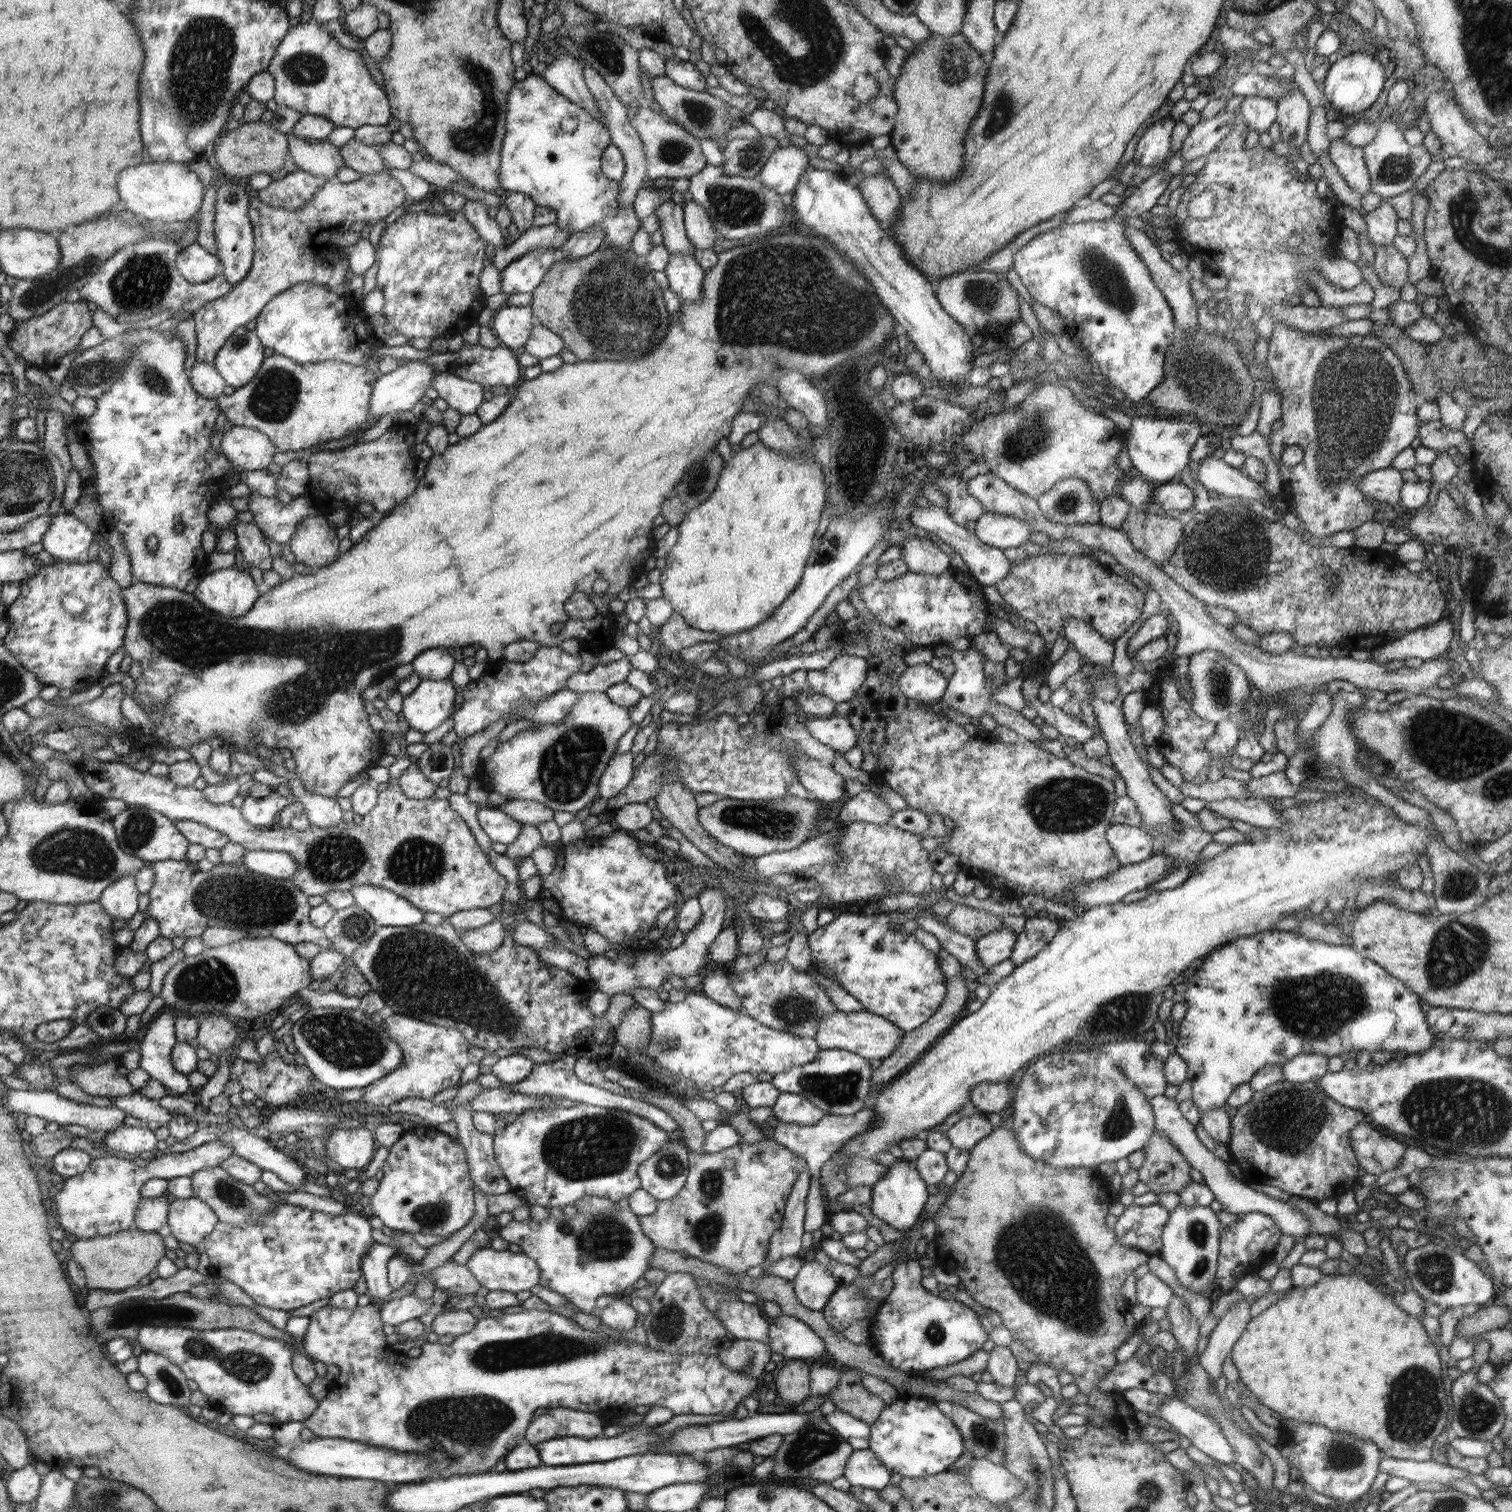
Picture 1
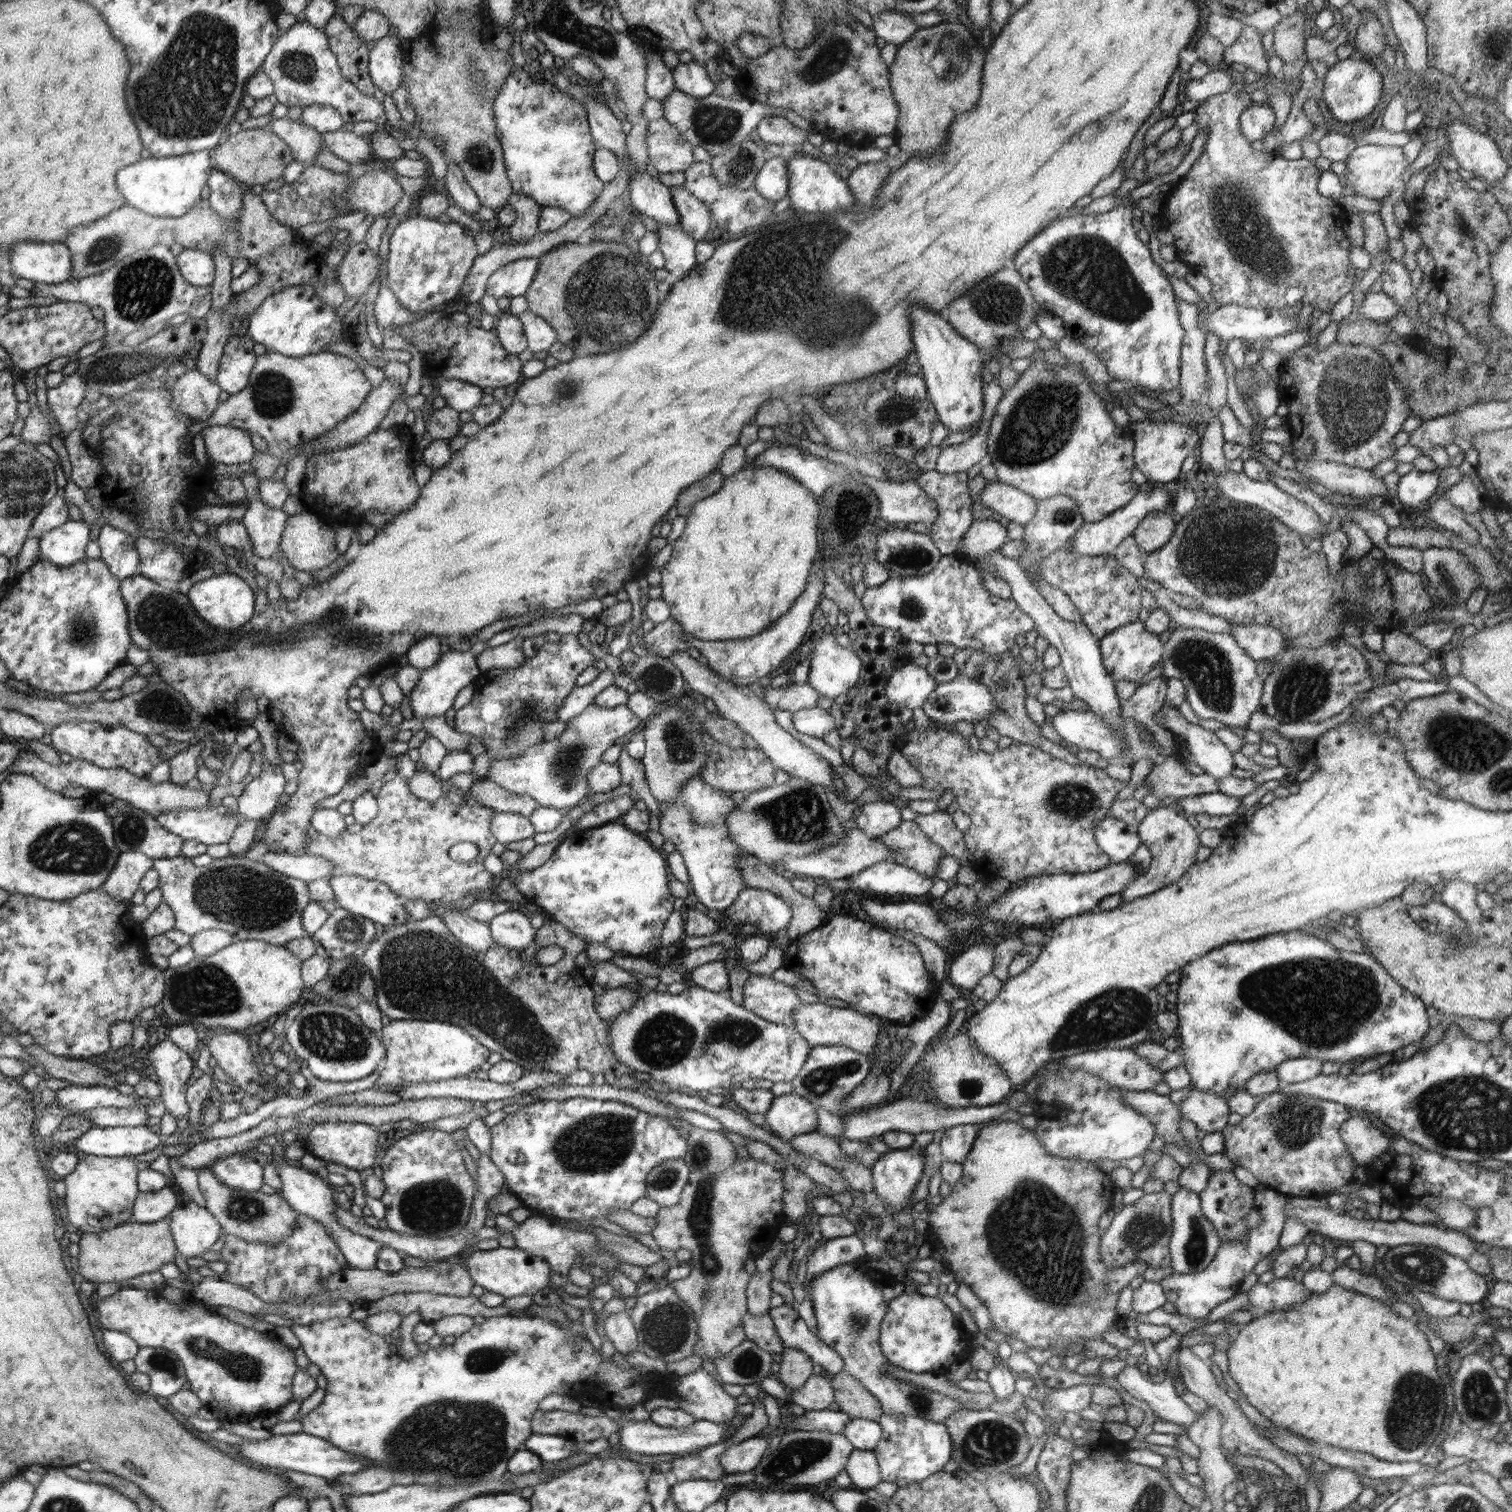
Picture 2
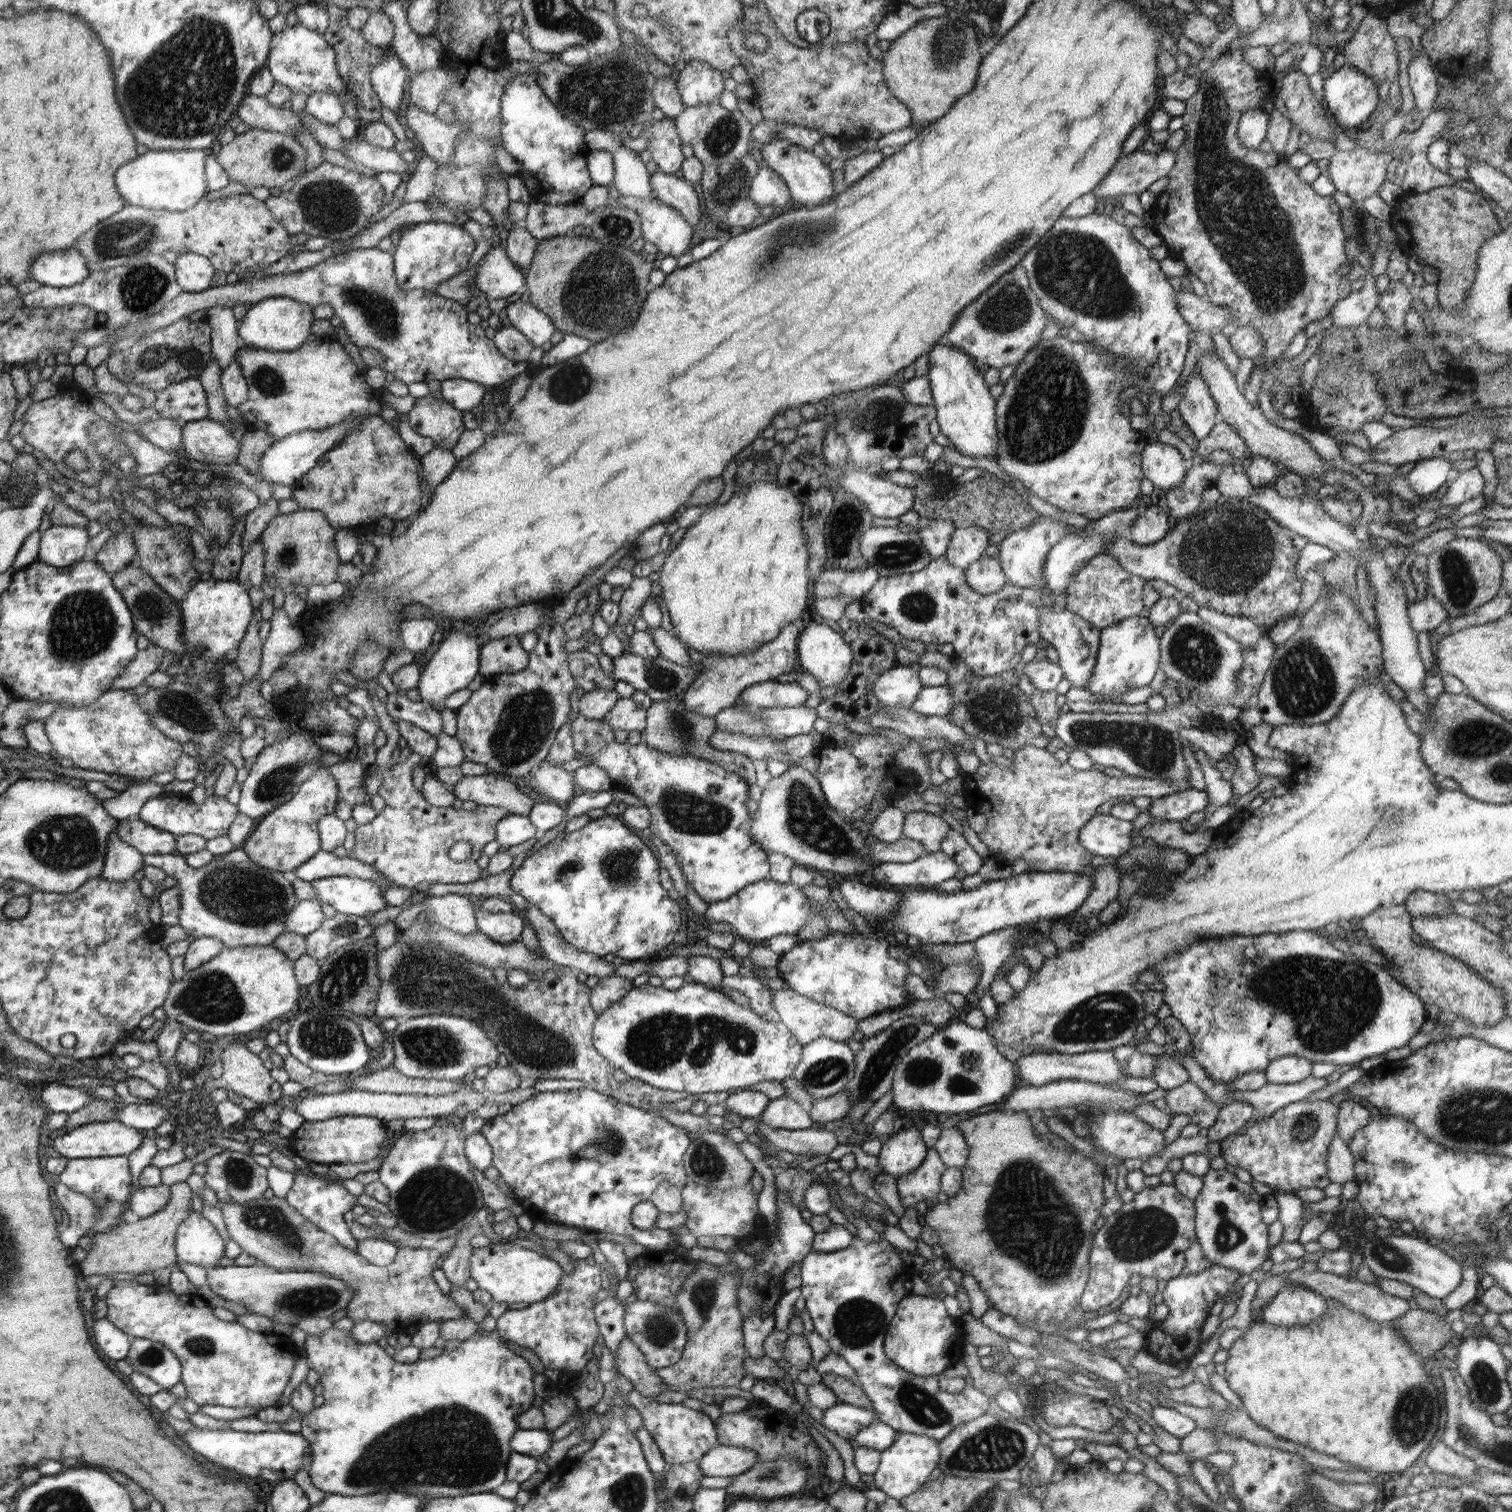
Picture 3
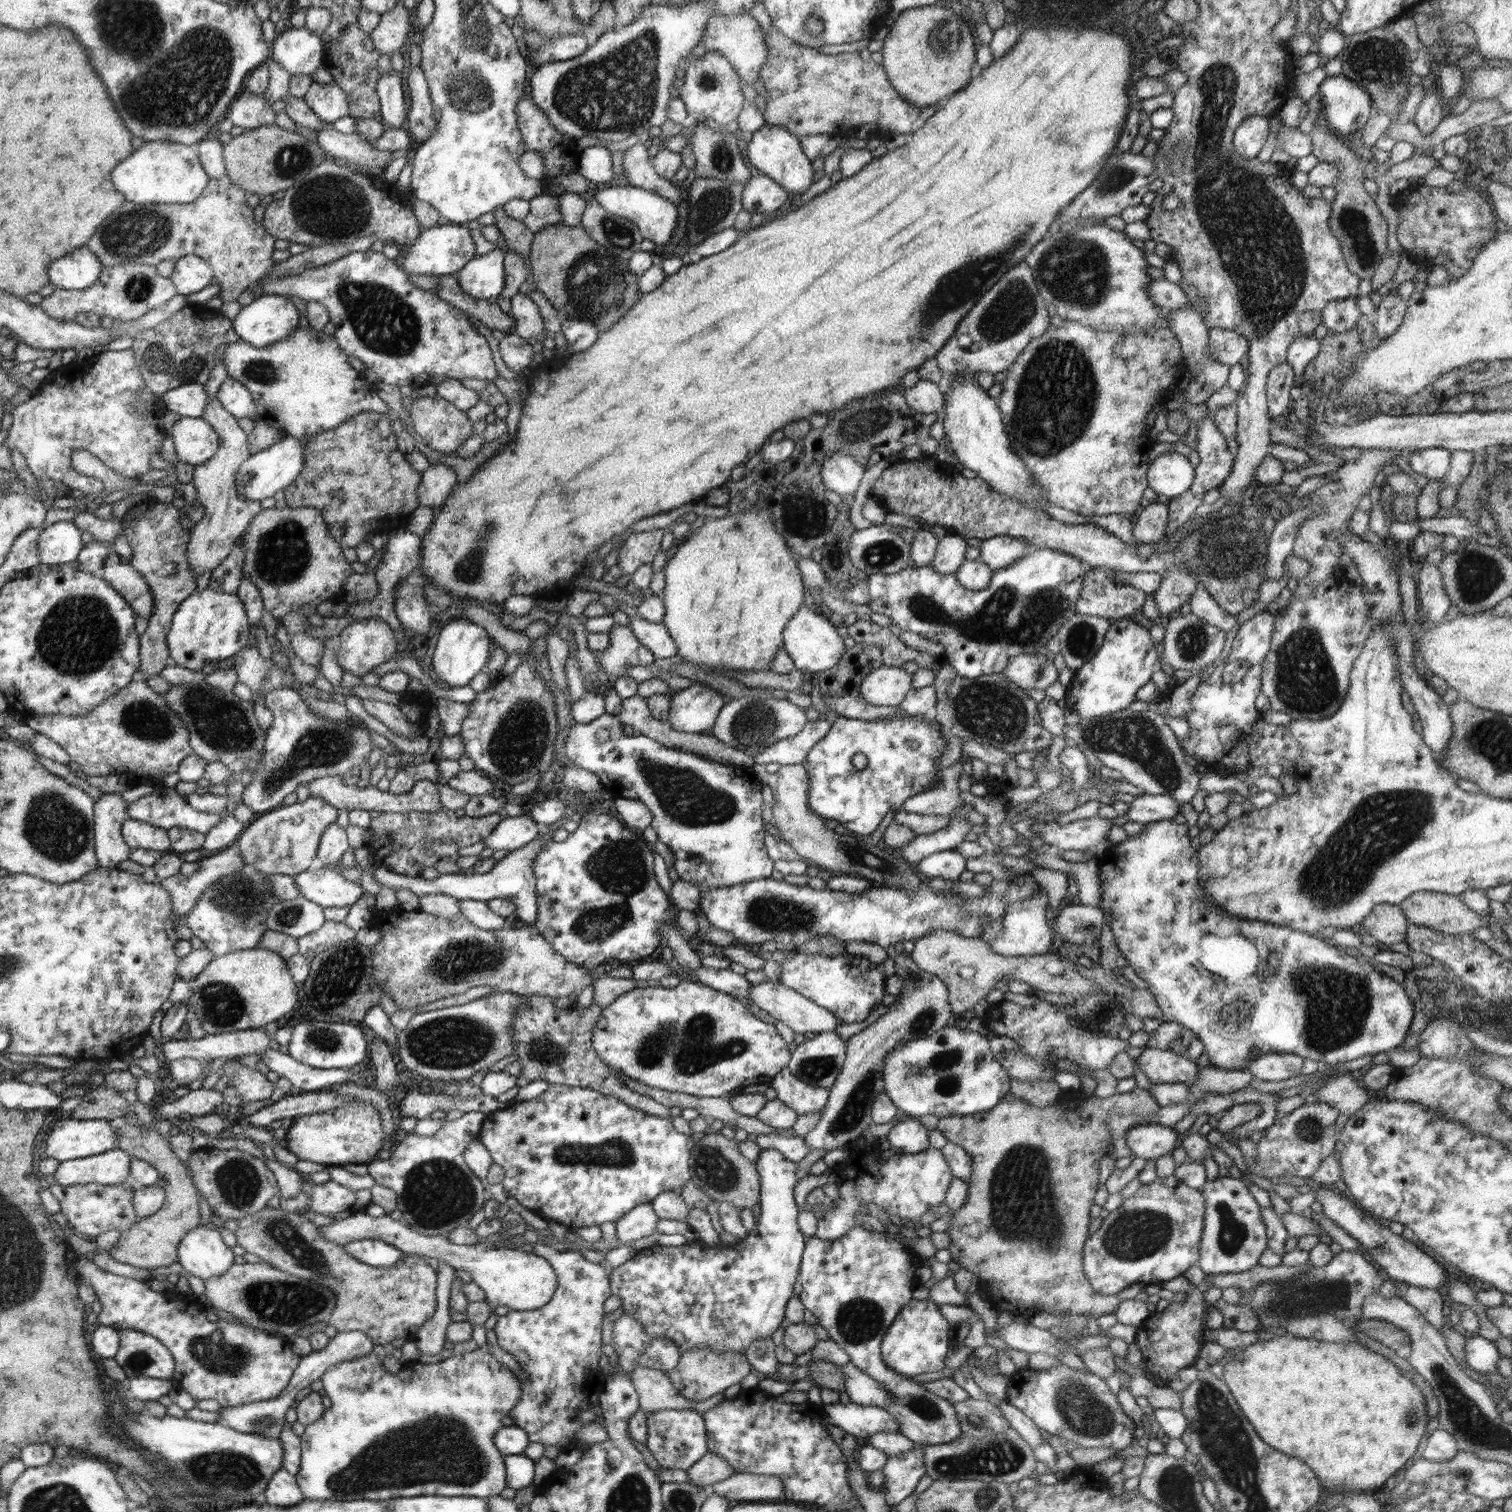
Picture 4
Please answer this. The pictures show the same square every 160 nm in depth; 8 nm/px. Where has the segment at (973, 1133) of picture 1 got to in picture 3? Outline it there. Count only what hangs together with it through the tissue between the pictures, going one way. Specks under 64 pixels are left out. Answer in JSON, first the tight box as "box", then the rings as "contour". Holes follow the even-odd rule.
{"box":[933,1125,969,1170],"contour":[[[951,1125],[941,1128],[941,1135],[933,1147],[946,1167],[962,1170],[966,1165],[969,1149],[962,1133]]]}

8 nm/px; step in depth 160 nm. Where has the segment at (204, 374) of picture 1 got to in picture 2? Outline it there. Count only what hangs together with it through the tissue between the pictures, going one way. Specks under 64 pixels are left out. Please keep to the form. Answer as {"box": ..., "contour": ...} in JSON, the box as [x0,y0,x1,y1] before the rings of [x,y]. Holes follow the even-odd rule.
{"box":[169,369,222,420],"contour":[[[198,369],[185,372],[180,378],[171,382],[171,399],[169,406],[179,414],[185,414],[192,420],[208,420],[215,413],[216,407],[219,405],[218,397],[222,389],[217,382],[212,382],[210,378],[200,374]]]}

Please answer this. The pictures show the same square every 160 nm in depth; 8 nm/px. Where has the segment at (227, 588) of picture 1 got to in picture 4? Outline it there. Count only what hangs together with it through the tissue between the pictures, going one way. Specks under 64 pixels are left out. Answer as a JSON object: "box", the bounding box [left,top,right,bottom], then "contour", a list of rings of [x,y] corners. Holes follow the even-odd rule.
{"box":[166,588,250,671],"contour":[[[207,588],[201,592],[194,591],[180,603],[172,617],[166,644],[170,656],[175,660],[175,666],[200,671],[206,666],[214,667],[214,664],[245,648],[250,625],[246,607],[237,594],[226,594],[222,590]]]}

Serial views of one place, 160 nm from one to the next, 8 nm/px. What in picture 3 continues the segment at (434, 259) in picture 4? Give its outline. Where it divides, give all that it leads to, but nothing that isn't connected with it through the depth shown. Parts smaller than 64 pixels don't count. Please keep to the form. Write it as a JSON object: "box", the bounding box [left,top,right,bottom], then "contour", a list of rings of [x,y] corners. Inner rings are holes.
{"box":[392,223,476,290],"contour":[[[419,223],[400,229],[400,243],[392,249],[395,275],[405,290],[433,290],[442,281],[447,281],[467,269],[471,255],[476,249],[472,236],[454,223]]]}

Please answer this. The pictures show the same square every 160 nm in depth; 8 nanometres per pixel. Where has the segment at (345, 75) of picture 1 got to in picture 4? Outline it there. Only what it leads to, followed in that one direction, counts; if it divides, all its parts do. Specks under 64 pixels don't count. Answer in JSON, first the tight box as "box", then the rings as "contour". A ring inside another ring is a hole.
{"box":[272,25,326,78],"contour":[[[283,25],[273,41],[272,56],[291,75],[306,75],[312,78],[312,73],[319,66],[325,65],[326,54],[323,46],[322,36],[308,30],[305,26],[296,28],[290,25]]]}

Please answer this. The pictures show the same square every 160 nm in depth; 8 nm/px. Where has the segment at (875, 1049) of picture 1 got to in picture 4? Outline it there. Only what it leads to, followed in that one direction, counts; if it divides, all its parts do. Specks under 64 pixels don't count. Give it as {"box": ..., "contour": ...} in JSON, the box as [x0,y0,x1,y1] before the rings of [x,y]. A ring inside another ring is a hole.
{"box":[745,981,842,1038],"contour":[[[766,981],[752,985],[745,1000],[751,1000],[762,1010],[766,1010],[772,1018],[789,1026],[799,1038],[813,1036],[821,1032],[839,1032],[842,1029],[841,1022],[835,1014],[832,1014],[832,1011],[818,1006],[799,991],[792,990],[791,987],[784,986],[781,982]]]}

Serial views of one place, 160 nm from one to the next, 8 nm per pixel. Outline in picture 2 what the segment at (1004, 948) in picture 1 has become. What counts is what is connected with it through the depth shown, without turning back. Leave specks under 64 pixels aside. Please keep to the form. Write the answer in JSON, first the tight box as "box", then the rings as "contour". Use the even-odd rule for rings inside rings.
{"box":[947,942,994,992],"contour":[[[982,942],[971,946],[964,953],[952,956],[947,968],[950,982],[963,992],[971,992],[984,976],[991,972],[994,964],[994,944]]]}

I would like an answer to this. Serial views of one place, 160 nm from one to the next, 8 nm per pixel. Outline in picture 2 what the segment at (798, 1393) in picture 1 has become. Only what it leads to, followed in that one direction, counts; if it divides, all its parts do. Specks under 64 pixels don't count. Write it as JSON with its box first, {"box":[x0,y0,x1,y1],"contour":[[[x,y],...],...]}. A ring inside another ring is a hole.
{"box":[775,1348,812,1390],"contour":[[[785,1348],[780,1363],[780,1370],[775,1376],[784,1386],[798,1390],[812,1376],[812,1358],[803,1350]]]}

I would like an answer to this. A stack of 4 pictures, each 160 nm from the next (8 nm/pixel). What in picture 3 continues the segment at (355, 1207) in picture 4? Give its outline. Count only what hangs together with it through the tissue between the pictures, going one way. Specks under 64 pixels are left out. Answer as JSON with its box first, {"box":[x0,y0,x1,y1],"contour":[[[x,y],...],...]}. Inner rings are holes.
{"box":[286,1170,358,1253],"contour":[[[298,1170],[294,1174],[294,1185],[288,1192],[286,1200],[295,1207],[295,1210],[304,1215],[304,1218],[310,1220],[324,1232],[336,1237],[345,1247],[357,1253],[358,1240],[348,1229],[348,1224],[344,1221],[344,1215],[349,1210],[353,1210],[354,1206],[357,1205],[358,1198],[350,1194],[344,1186],[341,1186],[338,1180]]]}

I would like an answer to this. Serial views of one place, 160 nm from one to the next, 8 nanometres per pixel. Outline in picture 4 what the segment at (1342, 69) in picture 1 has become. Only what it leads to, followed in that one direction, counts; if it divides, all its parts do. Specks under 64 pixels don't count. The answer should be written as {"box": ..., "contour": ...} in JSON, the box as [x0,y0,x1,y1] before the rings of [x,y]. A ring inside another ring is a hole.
{"box":[1319,74,1373,136],"contour":[[[1342,74],[1326,77],[1324,82],[1321,82],[1319,95],[1321,96],[1322,111],[1328,120],[1329,128],[1334,128],[1339,136],[1360,133],[1373,112],[1371,94]]]}

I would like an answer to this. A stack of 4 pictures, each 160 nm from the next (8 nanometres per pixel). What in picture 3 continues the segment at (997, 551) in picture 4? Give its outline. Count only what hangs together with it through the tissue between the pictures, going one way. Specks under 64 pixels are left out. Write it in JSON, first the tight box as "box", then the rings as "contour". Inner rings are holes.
{"box":[997,516,1069,590],"contour":[[[1042,516],[1037,518],[1032,526],[1017,530],[1007,535],[998,545],[997,560],[1000,561],[1008,582],[1016,586],[1028,587],[1036,590],[1038,587],[1047,589],[1043,580],[1043,564],[1048,551],[1066,534],[1069,524],[1060,521],[1057,517]]]}

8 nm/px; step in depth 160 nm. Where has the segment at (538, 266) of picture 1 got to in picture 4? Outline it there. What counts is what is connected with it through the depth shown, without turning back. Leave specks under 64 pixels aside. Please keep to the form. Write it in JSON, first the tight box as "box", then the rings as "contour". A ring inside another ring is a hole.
{"box":[457,247,506,301],"contour":[[[498,247],[485,256],[475,257],[459,271],[460,275],[457,279],[459,289],[462,290],[464,294],[468,294],[474,298],[491,301],[496,300],[505,285],[506,273],[504,273],[504,258],[505,252],[500,250]]]}

